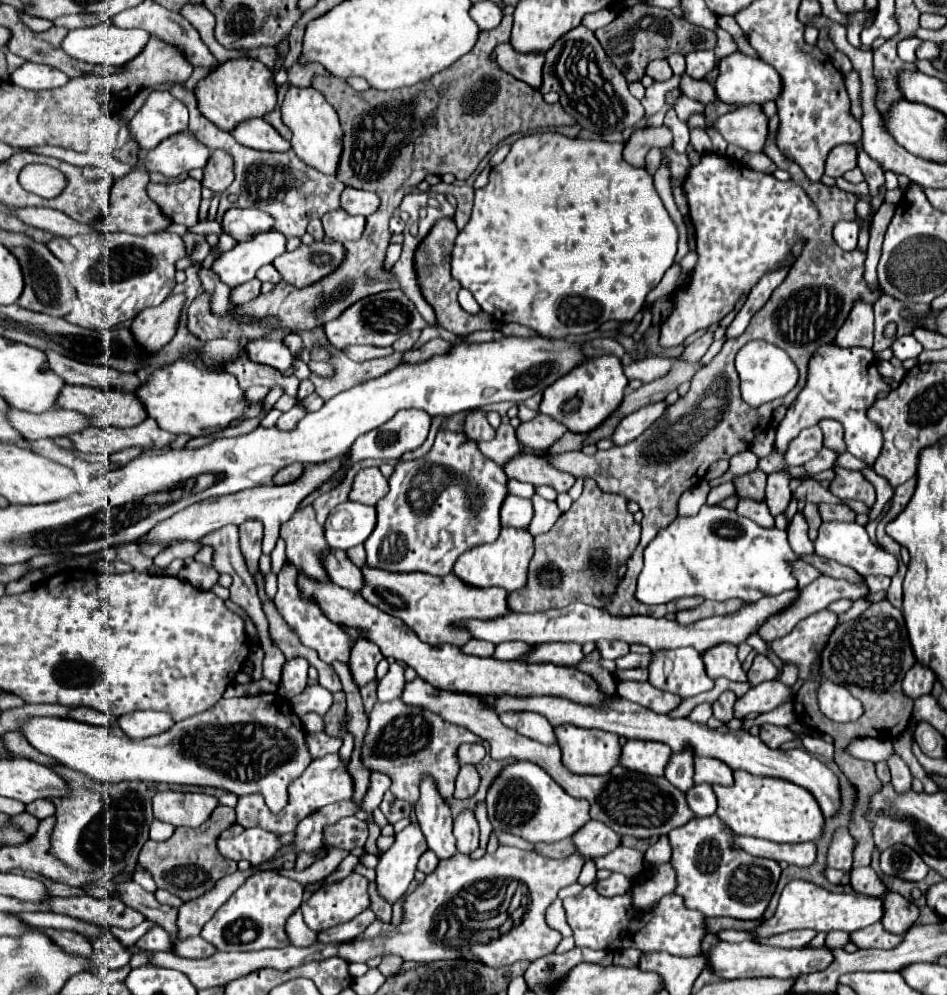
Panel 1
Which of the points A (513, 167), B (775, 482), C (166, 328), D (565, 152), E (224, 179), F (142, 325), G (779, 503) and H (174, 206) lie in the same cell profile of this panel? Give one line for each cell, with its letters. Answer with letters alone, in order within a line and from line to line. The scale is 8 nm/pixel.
A D
B G
C F
E
H

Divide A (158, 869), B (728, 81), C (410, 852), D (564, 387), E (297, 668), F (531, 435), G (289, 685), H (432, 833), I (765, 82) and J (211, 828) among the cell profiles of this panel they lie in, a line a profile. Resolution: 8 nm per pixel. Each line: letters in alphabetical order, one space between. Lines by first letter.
A J
B I
C
D
E G
F
H

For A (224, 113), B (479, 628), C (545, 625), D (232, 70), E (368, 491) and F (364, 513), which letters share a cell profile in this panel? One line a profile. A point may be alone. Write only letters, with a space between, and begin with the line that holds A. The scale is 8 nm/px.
A D
B C
E
F

